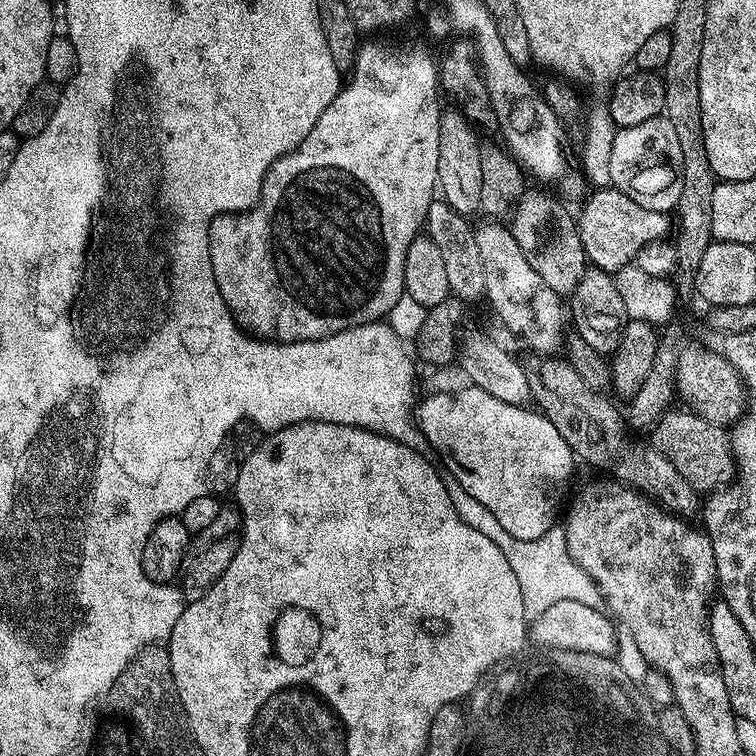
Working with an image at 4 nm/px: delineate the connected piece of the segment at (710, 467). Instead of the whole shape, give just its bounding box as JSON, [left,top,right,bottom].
[650,409,735,492]

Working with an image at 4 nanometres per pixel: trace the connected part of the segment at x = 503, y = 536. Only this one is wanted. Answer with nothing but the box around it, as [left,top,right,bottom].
[447,479,604,618]

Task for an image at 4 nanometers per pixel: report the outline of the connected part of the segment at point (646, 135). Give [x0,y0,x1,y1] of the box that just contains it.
[610,115,682,213]

